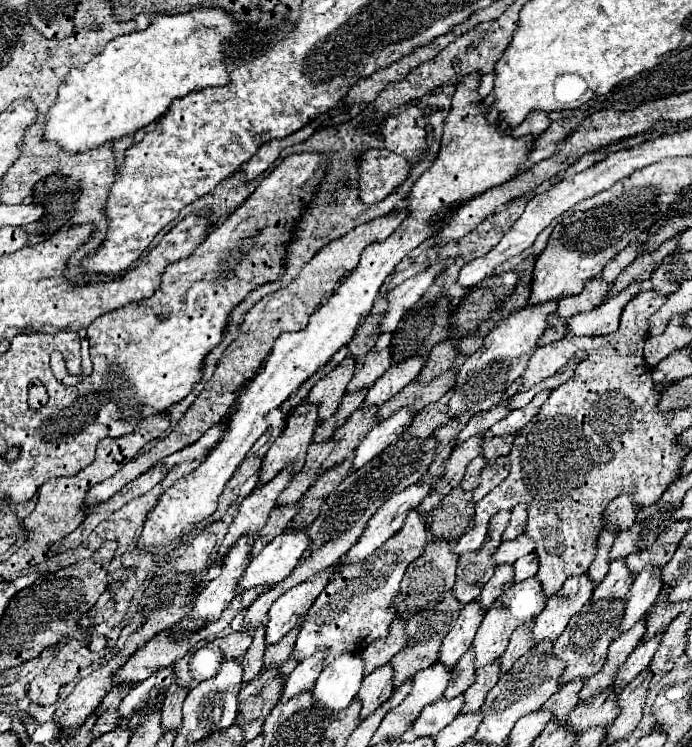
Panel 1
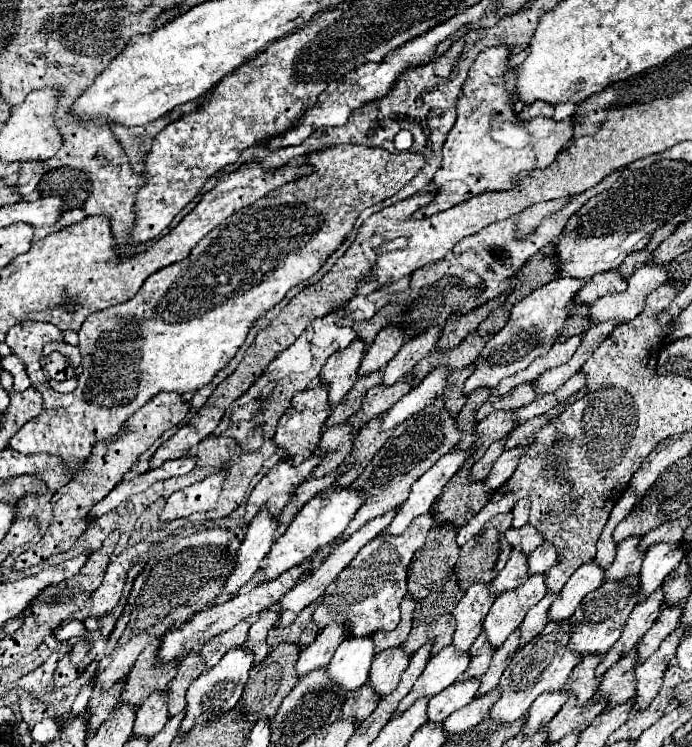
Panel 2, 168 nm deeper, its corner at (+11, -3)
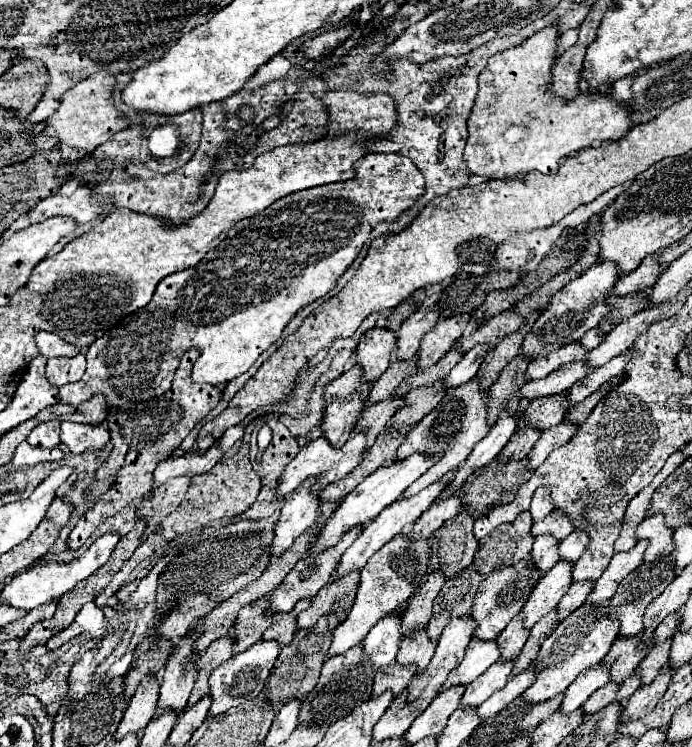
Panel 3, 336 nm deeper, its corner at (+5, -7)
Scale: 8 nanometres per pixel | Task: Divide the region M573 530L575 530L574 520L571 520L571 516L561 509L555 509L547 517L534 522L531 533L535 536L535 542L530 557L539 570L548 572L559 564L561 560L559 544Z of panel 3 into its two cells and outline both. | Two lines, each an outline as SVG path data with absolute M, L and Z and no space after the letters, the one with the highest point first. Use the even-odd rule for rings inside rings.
M555 509L547 517L534 522L531 533L535 537L550 533L555 538L562 540L570 535L573 530L575 530L575 526L574 520L571 520L571 516L561 511L561 509Z
M550 533L535 537L530 557L533 558L533 562L539 570L548 572L553 566L559 564L561 560L559 544L561 544L561 540Z

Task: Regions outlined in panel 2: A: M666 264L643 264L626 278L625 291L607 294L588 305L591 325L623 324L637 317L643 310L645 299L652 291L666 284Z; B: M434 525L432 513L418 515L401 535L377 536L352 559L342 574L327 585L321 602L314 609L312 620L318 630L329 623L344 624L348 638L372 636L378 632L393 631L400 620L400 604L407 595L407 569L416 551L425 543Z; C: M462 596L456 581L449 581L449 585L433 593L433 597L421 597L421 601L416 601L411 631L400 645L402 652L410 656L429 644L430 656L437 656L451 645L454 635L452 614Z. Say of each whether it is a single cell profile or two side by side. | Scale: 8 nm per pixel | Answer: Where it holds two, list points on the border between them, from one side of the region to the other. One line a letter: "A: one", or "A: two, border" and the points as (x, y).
A: one
B: one
C: one

